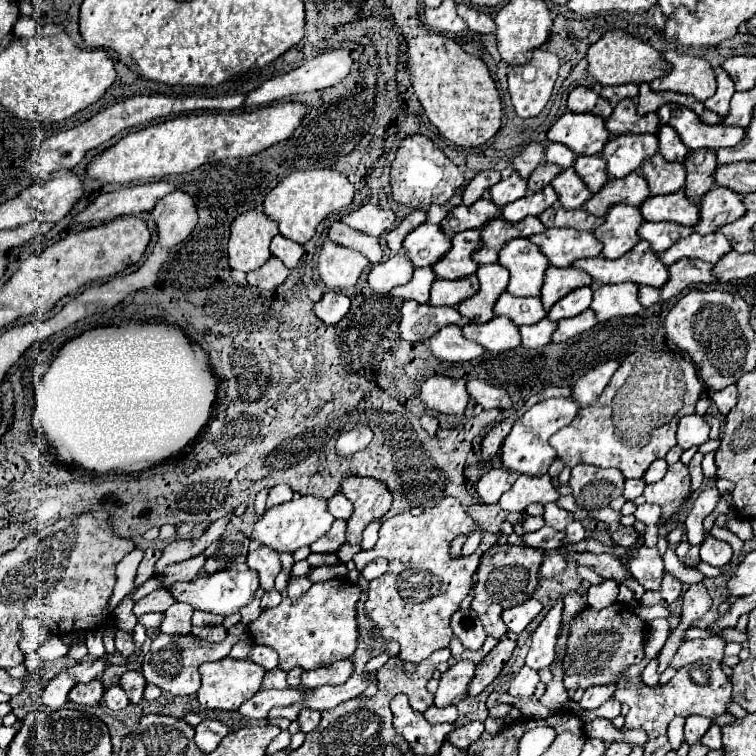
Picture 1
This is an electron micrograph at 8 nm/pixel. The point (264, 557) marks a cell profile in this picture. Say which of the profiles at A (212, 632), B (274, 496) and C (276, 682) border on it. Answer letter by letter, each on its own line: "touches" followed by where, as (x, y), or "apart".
A: apart
B: apart
C: apart

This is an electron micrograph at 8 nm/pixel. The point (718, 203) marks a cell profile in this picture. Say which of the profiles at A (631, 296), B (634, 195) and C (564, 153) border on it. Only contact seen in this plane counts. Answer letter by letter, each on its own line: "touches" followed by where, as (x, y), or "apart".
A: apart
B: apart
C: apart

